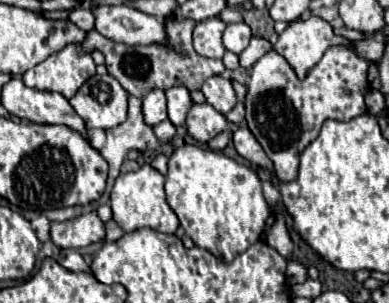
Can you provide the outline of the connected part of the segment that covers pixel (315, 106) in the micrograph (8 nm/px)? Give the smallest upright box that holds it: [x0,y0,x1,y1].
[246,46,368,182]

